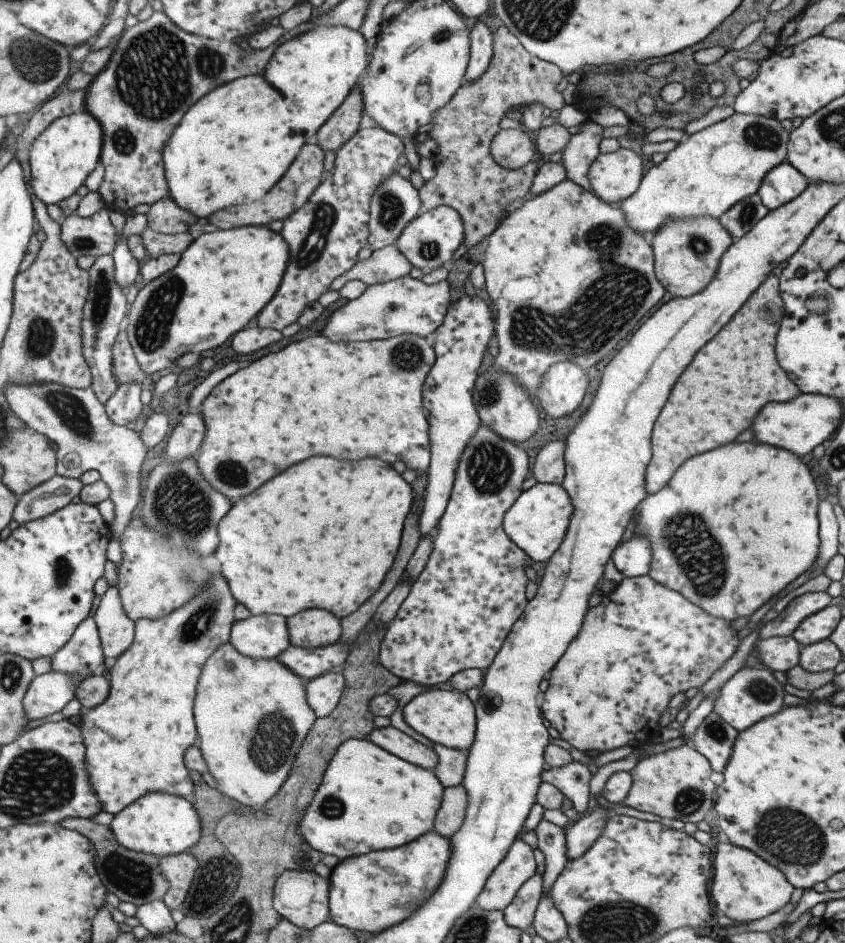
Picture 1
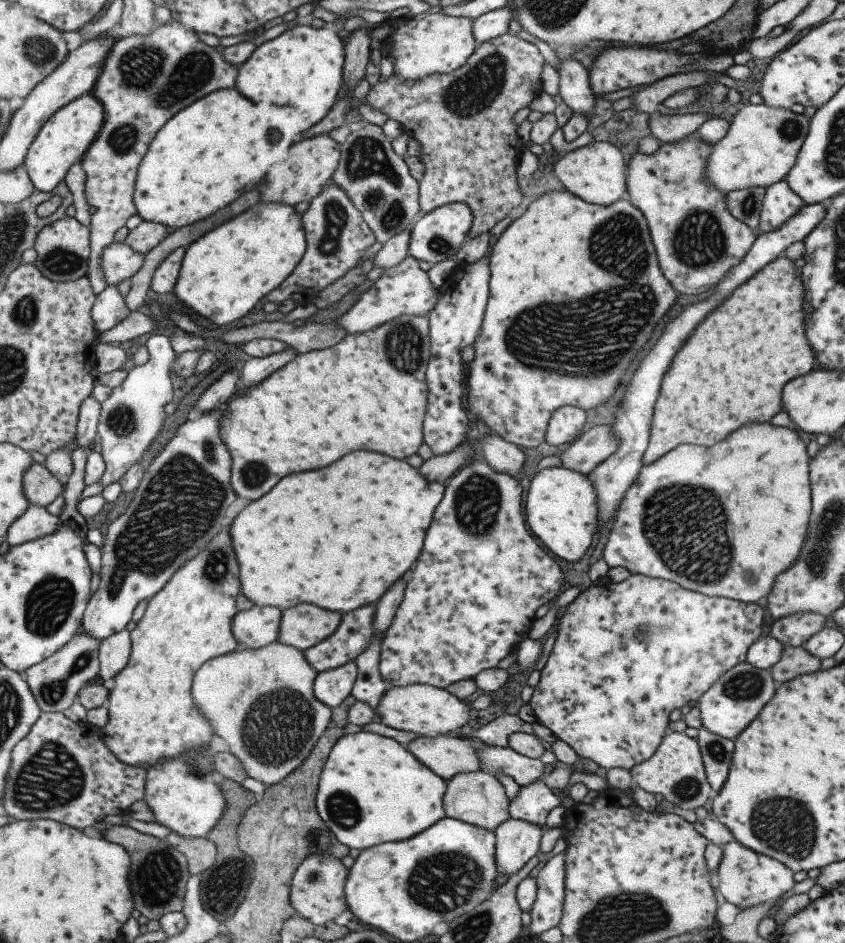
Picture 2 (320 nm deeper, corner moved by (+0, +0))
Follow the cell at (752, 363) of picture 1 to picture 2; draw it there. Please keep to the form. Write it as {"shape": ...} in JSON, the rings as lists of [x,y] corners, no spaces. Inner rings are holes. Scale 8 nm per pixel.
{"shape":[[[777,257],[736,286],[721,306],[699,324],[687,342],[675,352],[667,374],[663,374],[658,397],[652,408],[643,465],[655,462],[679,444],[713,446],[745,422],[769,422],[781,408],[781,388],[787,380],[804,375],[815,367],[814,354],[804,336],[803,285],[793,261]]]}

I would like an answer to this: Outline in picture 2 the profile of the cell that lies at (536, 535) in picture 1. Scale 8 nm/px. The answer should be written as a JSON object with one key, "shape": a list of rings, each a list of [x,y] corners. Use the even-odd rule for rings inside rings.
{"shape":[[[563,467],[539,470],[530,480],[525,494],[525,521],[531,533],[549,552],[569,562],[575,562],[589,548],[596,532],[598,516],[596,490],[586,475]]]}

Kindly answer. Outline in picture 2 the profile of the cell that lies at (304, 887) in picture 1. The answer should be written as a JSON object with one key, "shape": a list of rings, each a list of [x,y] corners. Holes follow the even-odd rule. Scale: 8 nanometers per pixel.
{"shape":[[[312,854],[296,870],[293,878],[291,902],[299,916],[308,918],[316,925],[325,925],[341,916],[348,906],[346,897],[346,882],[350,876],[340,858],[333,855]]]}

